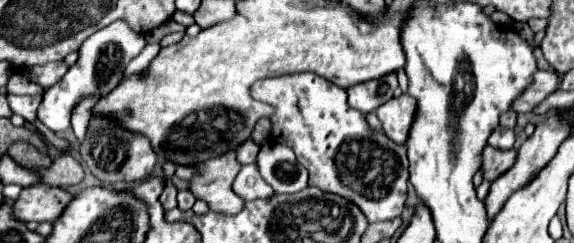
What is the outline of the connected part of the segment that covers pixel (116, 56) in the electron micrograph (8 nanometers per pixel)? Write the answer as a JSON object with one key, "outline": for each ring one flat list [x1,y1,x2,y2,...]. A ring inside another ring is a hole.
{"outline":[[116,21,116,23,100,29,92,37,88,37,82,43,82,47,80,47,78,61,68,69,64,79,60,79,60,83,56,83,54,87,46,89,46,93,42,97,42,103,38,107,38,119,48,129,52,129,54,133,66,131,70,127,70,113,72,113,74,105,80,103,82,99,94,95,94,93,106,95,108,91,112,91,120,83,120,79,122,79,124,67,134,57,140,55,144,45,146,45,144,37,134,33,124,21]]}

